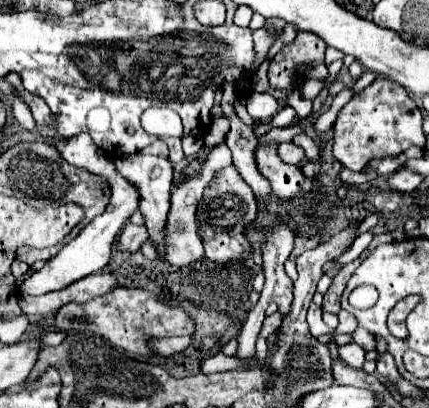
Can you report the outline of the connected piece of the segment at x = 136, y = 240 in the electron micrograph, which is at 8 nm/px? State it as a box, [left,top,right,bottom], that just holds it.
[119,224,149,252]

